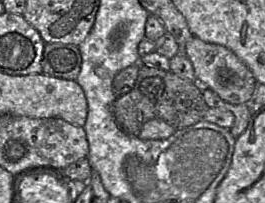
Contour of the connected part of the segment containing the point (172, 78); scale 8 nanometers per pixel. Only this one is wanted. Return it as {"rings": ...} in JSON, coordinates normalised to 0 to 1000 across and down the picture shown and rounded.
{"rings":[[[532,320],[502,438],[442,478],[423,517],[430,586],[479,660],[521,670],[540,616],[574,586],[611,586],[664,635],[691,635],[770,596],[789,527],[766,478],[766,429],[747,399],[717,404],[585,330]]]}

